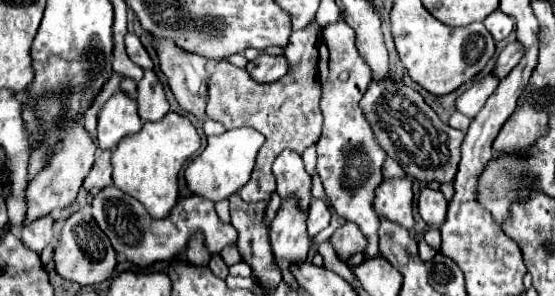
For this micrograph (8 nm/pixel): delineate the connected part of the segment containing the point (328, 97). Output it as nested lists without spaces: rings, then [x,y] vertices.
[[[345,21],[327,25],[321,31],[319,45],[319,81],[321,81],[321,111],[325,117],[323,133],[317,141],[317,171],[323,181],[325,193],[333,203],[337,215],[353,221],[367,235],[369,245],[364,254],[369,260],[379,255],[379,217],[373,209],[373,191],[383,181],[381,165],[385,161],[385,151],[377,145],[371,125],[365,121],[359,101],[371,83],[369,65],[361,61],[357,47],[353,45],[353,29]]]

